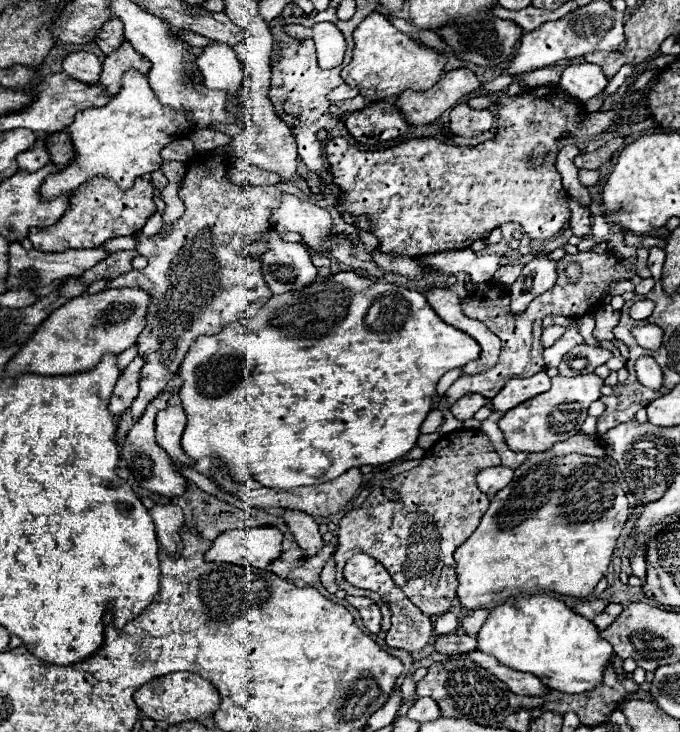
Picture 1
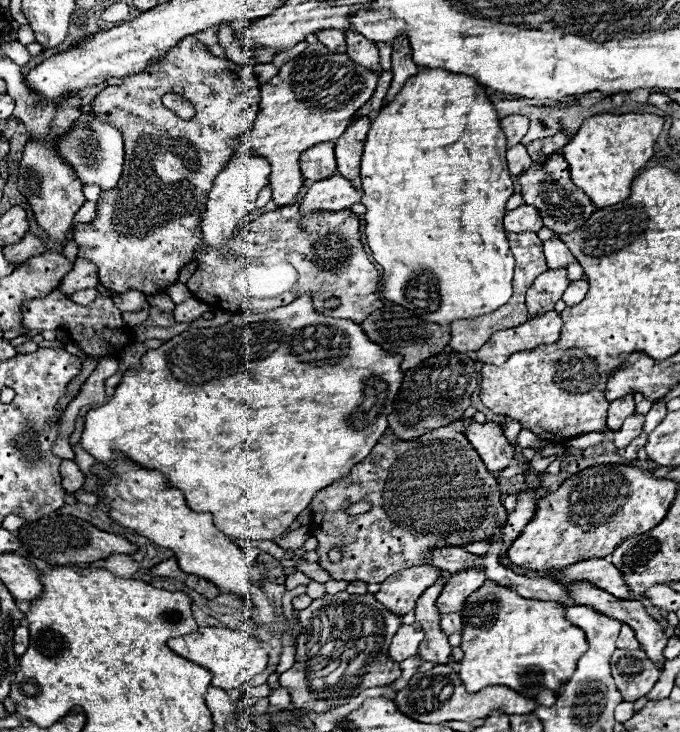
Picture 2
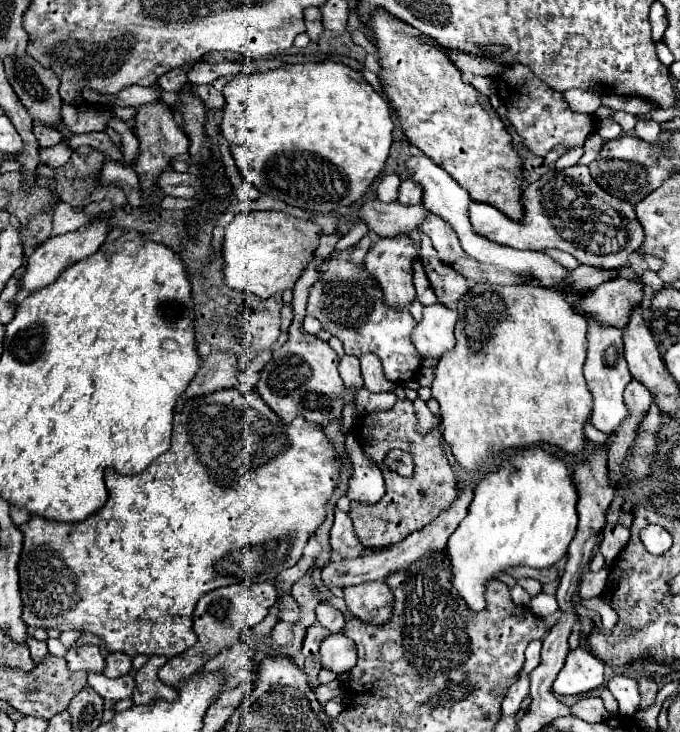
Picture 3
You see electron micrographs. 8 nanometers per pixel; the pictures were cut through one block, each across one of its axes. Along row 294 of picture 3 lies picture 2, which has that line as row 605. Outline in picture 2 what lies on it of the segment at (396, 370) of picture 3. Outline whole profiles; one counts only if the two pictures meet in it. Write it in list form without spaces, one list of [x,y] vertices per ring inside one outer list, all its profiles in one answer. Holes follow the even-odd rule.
[[[324,594],[322,598],[312,600],[308,608],[298,612],[298,622],[302,626],[302,632],[296,640],[296,662],[280,676],[280,686],[290,692],[292,704],[296,708],[322,714],[336,706],[348,704],[348,698],[358,696],[358,692],[366,688],[388,686],[400,678],[400,666],[388,658],[388,646],[392,634],[396,634],[402,624],[402,616],[390,612],[380,602],[376,602],[374,594]]]

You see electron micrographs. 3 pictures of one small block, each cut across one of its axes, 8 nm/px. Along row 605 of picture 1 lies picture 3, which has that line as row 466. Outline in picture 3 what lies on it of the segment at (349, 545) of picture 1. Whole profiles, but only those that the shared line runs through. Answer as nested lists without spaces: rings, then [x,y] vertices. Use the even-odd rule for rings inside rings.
[[[410,398],[398,400],[390,410],[378,410],[362,414],[360,420],[354,426],[354,434],[362,446],[362,452],[376,462],[376,466],[382,470],[384,482],[386,482],[386,494],[374,502],[352,502],[350,504],[350,518],[356,528],[356,536],[362,542],[364,548],[380,550],[388,548],[392,544],[400,544],[406,536],[412,532],[422,530],[426,524],[430,524],[440,512],[452,506],[452,502],[458,496],[458,484],[454,470],[448,462],[448,454],[444,450],[444,438],[440,426],[432,428],[430,432],[420,434],[416,430],[418,416],[414,410],[414,402]],[[400,448],[412,454],[414,460],[414,474],[412,476],[400,476],[388,470],[382,462],[388,450]]]

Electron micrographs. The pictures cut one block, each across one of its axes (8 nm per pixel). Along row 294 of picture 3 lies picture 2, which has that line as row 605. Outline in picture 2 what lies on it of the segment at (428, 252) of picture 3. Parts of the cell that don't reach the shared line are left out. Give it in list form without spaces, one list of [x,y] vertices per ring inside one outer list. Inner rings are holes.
[[[468,568],[446,578],[446,584],[436,600],[436,606],[442,614],[460,612],[464,608],[464,600],[484,584],[484,570],[482,568]]]

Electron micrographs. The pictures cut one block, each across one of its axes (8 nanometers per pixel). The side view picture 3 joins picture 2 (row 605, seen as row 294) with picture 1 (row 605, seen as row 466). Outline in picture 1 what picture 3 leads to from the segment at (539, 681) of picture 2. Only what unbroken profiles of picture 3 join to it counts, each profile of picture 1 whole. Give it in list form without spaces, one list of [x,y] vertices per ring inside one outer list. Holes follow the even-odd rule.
[[[548,450],[548,452],[530,452],[528,460],[522,462],[520,468],[516,468],[516,474],[512,478],[512,482],[492,498],[492,502],[490,502],[486,514],[482,516],[478,528],[474,530],[474,534],[454,552],[458,582],[460,582],[458,600],[462,602],[464,608],[476,610],[476,608],[488,608],[488,606],[492,606],[492,602],[500,602],[500,600],[506,600],[510,596],[538,594],[542,590],[586,598],[596,588],[596,584],[604,576],[604,572],[608,570],[610,560],[612,560],[612,550],[616,546],[616,540],[618,540],[626,520],[628,520],[628,500],[626,500],[626,492],[622,490],[622,484],[620,484],[620,478],[618,478],[618,472],[614,470],[614,466],[610,466],[608,462],[604,462],[600,458],[594,458],[594,456],[582,456],[582,454],[556,456],[552,450]]]

